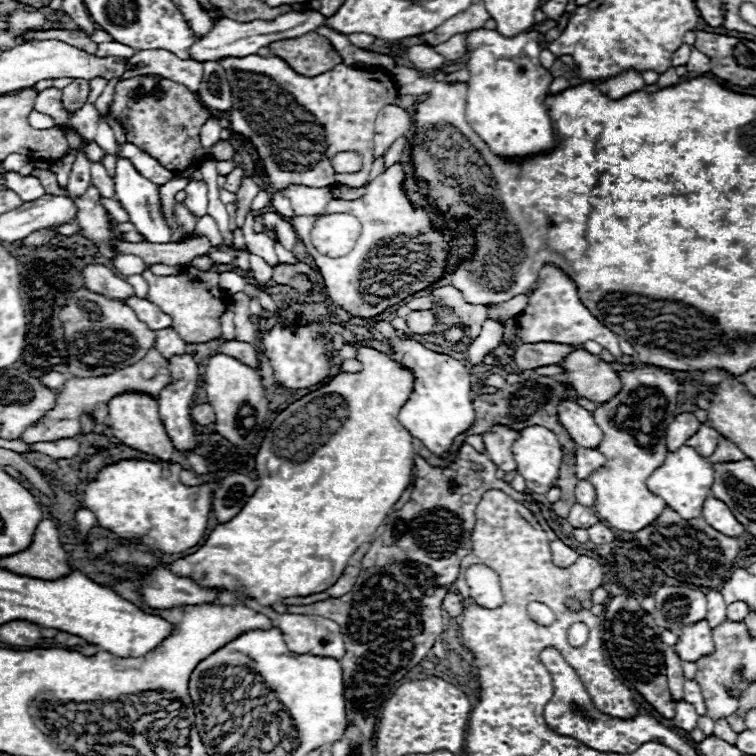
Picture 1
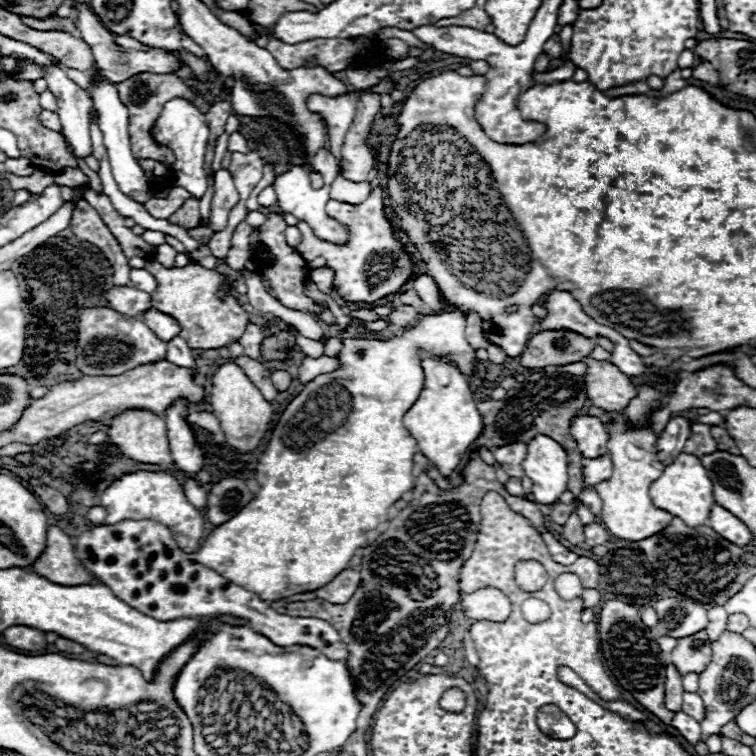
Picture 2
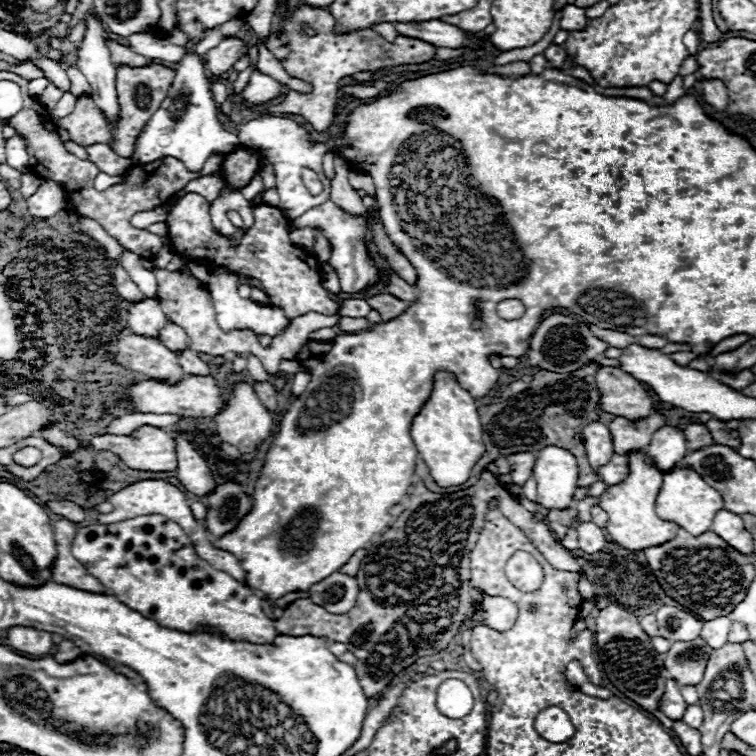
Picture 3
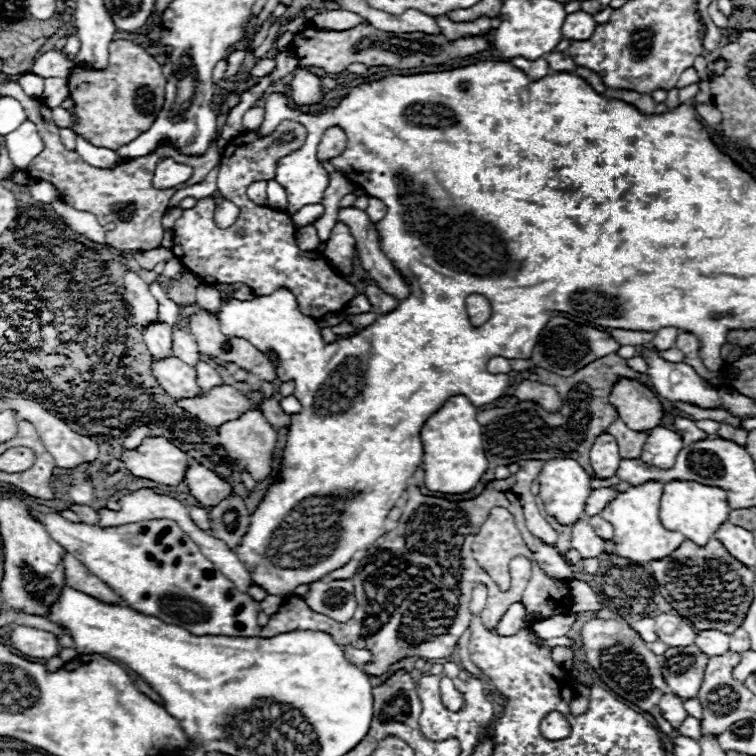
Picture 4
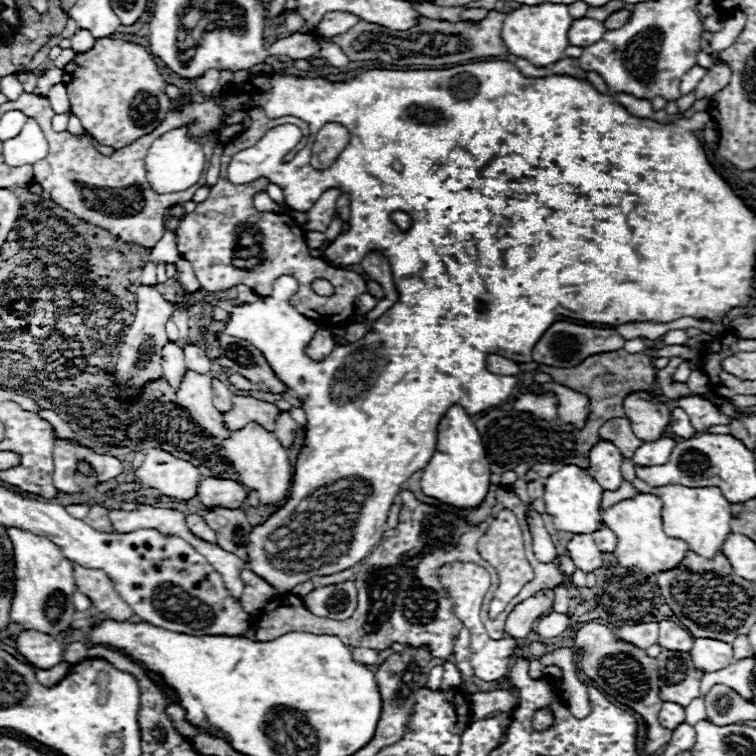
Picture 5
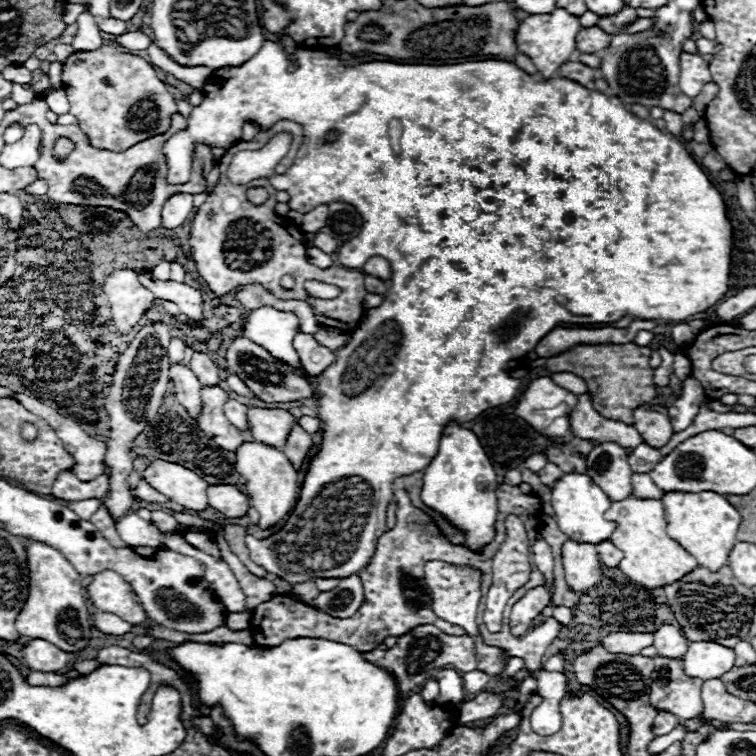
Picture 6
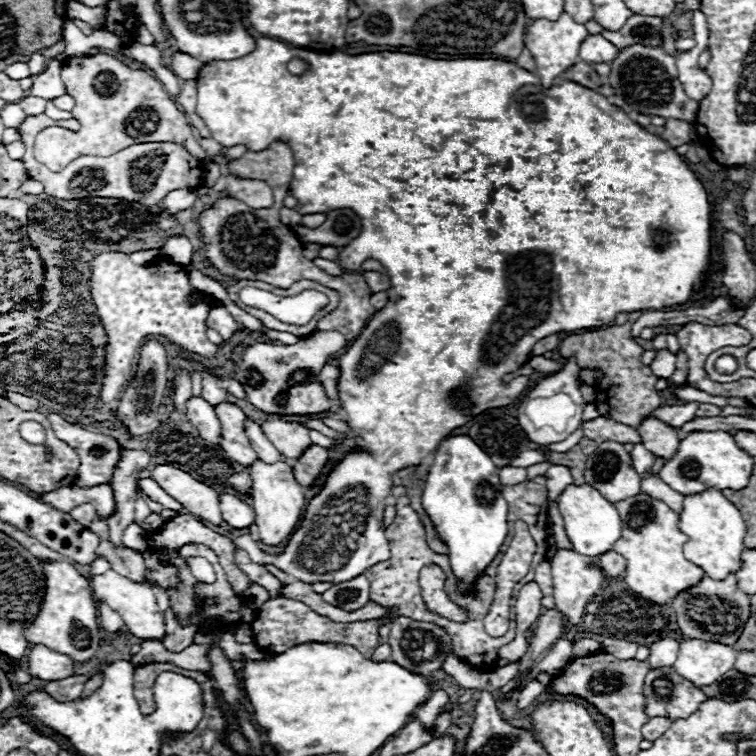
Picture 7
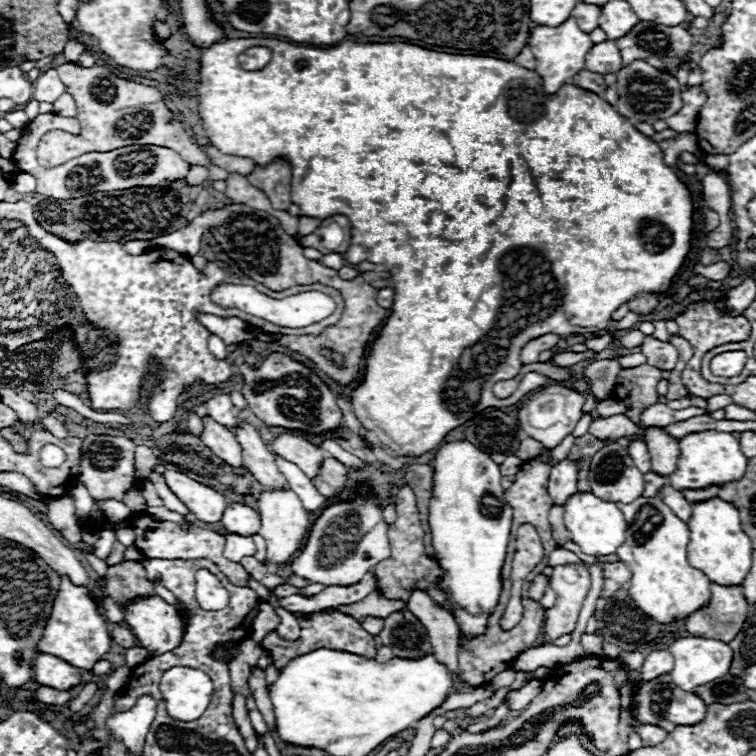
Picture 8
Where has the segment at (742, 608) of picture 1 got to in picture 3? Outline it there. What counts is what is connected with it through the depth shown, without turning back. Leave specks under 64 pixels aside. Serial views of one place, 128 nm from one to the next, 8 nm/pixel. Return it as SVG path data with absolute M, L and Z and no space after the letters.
M734 622L734 624L732 624L732 630L730 630L730 634L728 634L728 642L732 642L732 644L742 644L742 642L746 642L746 640L748 640L748 630L744 628L744 624Z

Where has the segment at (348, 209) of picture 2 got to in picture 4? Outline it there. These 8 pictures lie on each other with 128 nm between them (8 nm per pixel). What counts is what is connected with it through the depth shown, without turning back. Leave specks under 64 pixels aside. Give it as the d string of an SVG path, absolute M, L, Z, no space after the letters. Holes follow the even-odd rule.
M308 204L308 206L300 208L298 212L294 212L290 218L296 224L296 228L304 228L304 226L312 224L316 218L320 218L322 212L324 212L322 204ZM344 224L334 226L328 246L326 246L326 260L332 264L332 268L336 268L342 276L348 276L352 272L352 258L354 258L354 238L350 234L350 230Z

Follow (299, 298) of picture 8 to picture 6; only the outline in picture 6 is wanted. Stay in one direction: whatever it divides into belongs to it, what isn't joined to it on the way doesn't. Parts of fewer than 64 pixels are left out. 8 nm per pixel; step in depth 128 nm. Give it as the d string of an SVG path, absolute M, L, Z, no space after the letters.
M262 306L250 314L244 336L272 352L272 356L296 366L300 364L300 358L292 348L296 326L298 316L294 312L282 312L272 306Z

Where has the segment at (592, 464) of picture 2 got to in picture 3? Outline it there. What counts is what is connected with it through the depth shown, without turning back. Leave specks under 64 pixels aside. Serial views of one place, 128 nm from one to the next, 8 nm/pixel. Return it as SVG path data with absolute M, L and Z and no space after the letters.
M614 454L612 460L606 466L596 468L596 474L602 478L602 482L606 482L610 486L612 484L620 484L630 474L630 462L624 456Z

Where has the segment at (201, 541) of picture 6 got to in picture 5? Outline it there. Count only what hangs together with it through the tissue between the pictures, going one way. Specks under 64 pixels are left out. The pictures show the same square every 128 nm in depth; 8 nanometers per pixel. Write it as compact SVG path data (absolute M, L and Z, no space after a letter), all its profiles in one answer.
M186 516L186 522L188 522L188 530L198 536L200 540L204 542L210 542L210 544L216 544L216 536L214 532L204 524L204 520L200 516Z

